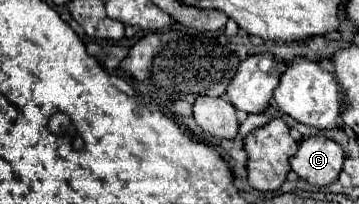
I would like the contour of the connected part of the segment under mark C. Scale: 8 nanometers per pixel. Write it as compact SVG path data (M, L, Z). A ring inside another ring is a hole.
M325 135L301 139L297 153L289 159L291 169L311 185L331 185L343 167L343 149Z

